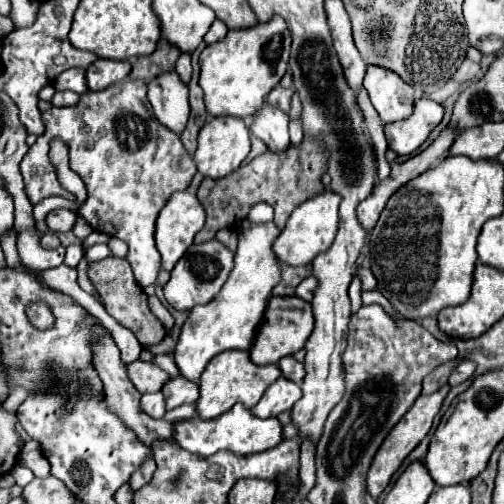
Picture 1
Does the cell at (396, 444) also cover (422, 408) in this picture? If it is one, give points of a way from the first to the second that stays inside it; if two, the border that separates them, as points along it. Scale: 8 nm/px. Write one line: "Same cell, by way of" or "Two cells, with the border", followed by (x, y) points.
Same cell, by way of (410, 427)

